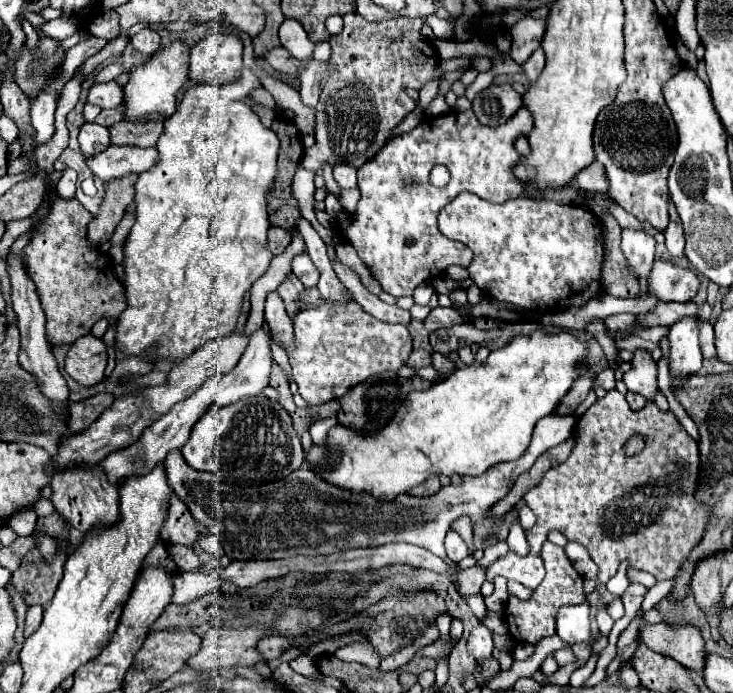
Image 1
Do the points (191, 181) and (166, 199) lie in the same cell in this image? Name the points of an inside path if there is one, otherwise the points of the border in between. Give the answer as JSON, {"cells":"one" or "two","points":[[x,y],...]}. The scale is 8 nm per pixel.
{"cells":"one","points":[[181,194]]}

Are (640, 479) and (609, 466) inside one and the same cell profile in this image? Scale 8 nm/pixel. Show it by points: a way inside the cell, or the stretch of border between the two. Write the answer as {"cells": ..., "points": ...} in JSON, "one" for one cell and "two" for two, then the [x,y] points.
{"cells":"one","points":[[622,476]]}

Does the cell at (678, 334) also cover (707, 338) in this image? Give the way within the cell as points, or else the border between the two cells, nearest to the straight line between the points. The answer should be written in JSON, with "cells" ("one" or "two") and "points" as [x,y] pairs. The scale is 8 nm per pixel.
{"cells":"two","points":[[699,320],[698,324],[700,329],[700,348],[705,360]]}

